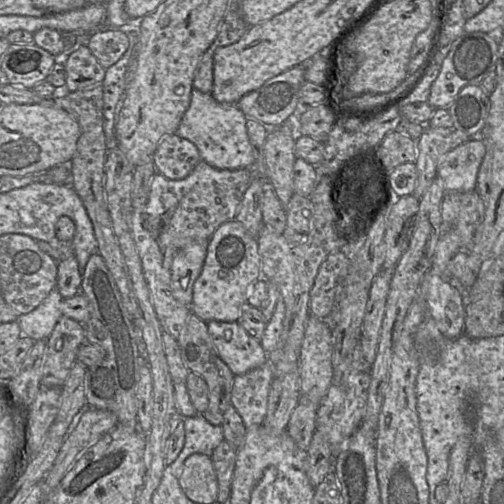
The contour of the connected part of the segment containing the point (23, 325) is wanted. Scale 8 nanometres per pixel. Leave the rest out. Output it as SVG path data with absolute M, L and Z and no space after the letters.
M53 288L48 296L31 312L19 315L17 322L22 336L34 341L47 340L55 325L62 317L60 304L63 297L57 288Z

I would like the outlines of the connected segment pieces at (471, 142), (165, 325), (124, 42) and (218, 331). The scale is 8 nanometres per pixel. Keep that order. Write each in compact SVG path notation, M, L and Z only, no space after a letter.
M472 136L466 142L445 153L437 166L445 192L476 190L477 175L486 152L483 140Z
M201 160L192 172L180 180L170 180L155 173L150 182L150 193L143 207L133 209L131 223L133 239L142 263L150 298L163 331L175 339L184 327L191 308L179 303L171 293L171 265L177 252L197 241L207 241L223 223L235 219L242 197L252 180L249 168L237 170L217 169Z
M115 28L98 29L89 34L83 43L104 69L115 64L129 45L126 34Z
M211 320L206 323L219 357L235 376L268 362L267 353L260 342L252 338L238 322Z

